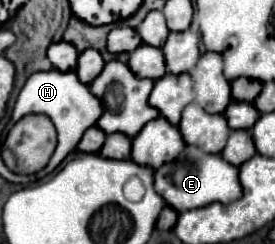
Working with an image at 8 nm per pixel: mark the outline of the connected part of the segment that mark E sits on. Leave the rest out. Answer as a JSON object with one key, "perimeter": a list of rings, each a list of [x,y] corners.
{"perimeter":[[[185,148],[179,158],[155,170],[155,192],[177,212],[209,206],[211,202],[235,202],[239,198],[239,168],[223,162],[221,154],[203,154],[199,148]]]}

